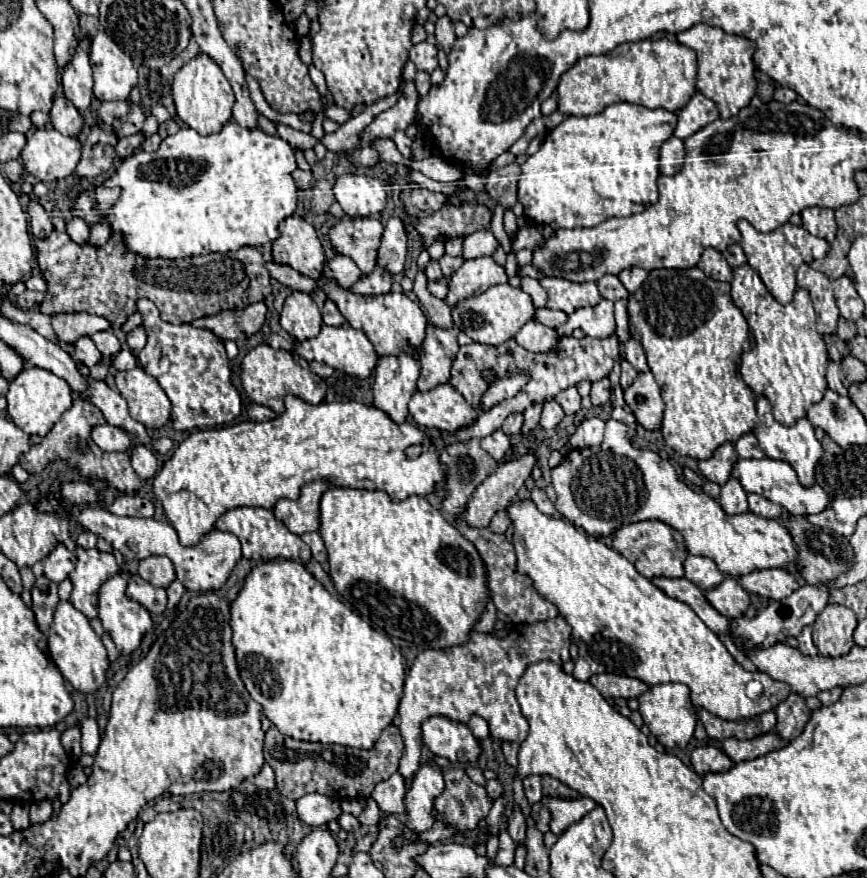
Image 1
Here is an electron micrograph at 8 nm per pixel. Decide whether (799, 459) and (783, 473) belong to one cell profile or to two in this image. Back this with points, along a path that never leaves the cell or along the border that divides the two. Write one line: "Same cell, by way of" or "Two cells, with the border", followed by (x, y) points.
Two cells, with the border (766, 457), (773, 460), (784, 460), (791, 464), (797, 473), (799, 482), (803, 486), (809, 487), (815, 483)

